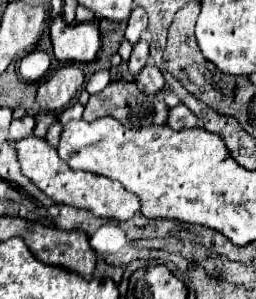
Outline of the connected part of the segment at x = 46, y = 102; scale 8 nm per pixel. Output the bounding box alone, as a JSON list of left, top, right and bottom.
[37,66,83,112]

